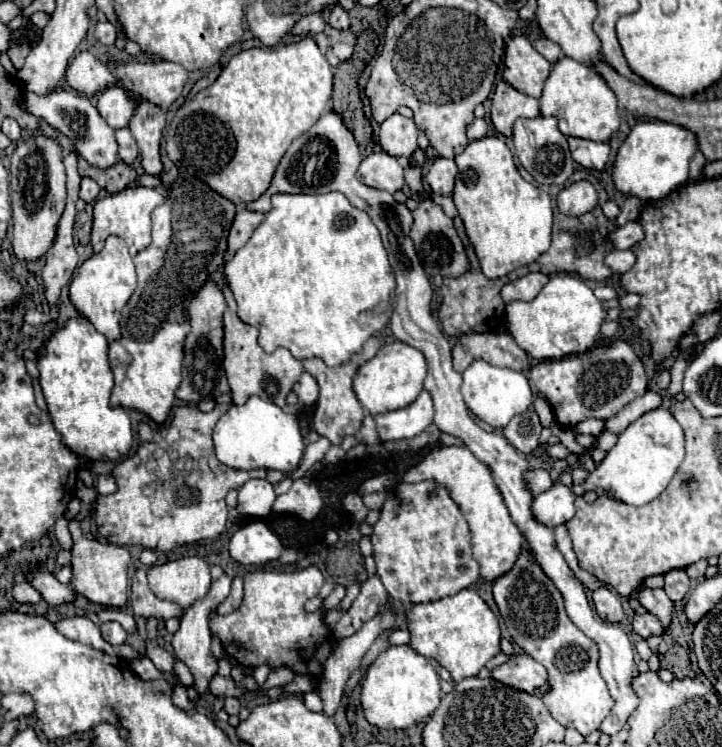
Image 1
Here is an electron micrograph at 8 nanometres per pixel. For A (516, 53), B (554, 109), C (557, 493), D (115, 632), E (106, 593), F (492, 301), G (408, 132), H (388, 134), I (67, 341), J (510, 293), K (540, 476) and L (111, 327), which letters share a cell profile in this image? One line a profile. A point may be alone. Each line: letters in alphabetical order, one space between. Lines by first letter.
A
B
C
D
E
F
G H
I
J
K
L

